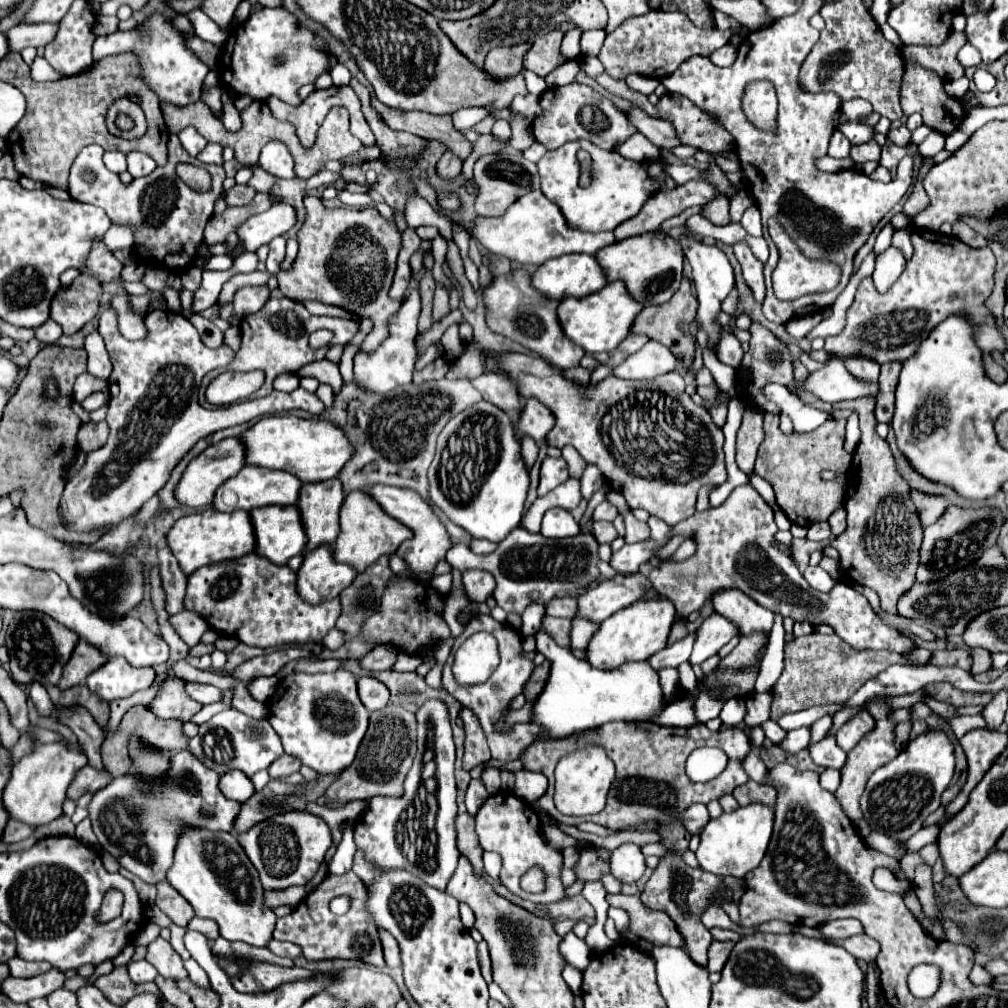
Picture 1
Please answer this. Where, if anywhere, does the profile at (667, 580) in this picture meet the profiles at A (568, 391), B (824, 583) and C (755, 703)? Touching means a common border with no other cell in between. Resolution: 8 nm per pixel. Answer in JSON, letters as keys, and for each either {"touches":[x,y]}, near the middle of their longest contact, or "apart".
{"A":{"touches":[683,519]},"B":{"touches":[816,589]},"C":"apart"}

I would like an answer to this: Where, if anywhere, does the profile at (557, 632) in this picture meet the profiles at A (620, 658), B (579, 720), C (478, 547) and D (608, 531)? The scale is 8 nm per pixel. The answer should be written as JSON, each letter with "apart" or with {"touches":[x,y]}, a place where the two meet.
{"A":"apart","B":{"touches":[553,639]},"C":"apart","D":"apart"}

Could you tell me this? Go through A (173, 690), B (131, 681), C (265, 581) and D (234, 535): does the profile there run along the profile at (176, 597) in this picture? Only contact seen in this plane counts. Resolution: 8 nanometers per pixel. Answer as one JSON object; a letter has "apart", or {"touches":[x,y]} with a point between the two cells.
{"A":"apart","B":"apart","C":{"touches":[185,593]},"D":{"touches":[176,560]}}

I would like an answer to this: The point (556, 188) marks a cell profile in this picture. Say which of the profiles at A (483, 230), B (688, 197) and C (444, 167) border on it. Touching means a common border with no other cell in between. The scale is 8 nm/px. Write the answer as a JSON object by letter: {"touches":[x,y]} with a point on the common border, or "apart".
{"A":{"touches":[565,216]},"B":{"touches":[638,213]},"C":"apart"}

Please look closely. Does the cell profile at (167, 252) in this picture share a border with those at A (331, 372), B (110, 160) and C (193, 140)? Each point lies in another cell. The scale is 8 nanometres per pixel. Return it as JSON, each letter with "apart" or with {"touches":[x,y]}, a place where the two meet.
{"A":"apart","B":{"touches":[105,165]},"C":{"touches":[184,147]}}

